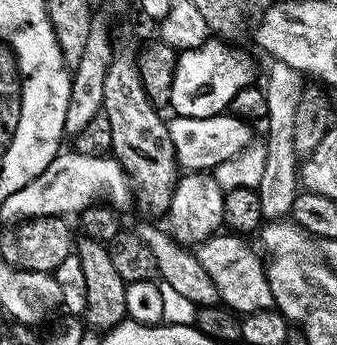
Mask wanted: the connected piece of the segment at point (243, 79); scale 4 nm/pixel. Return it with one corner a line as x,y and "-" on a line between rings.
207,39
202,46
184,49
178,54
176,73
172,79
169,108
180,117
214,117
229,110
236,91
255,80
254,69
246,57
233,53
222,39

